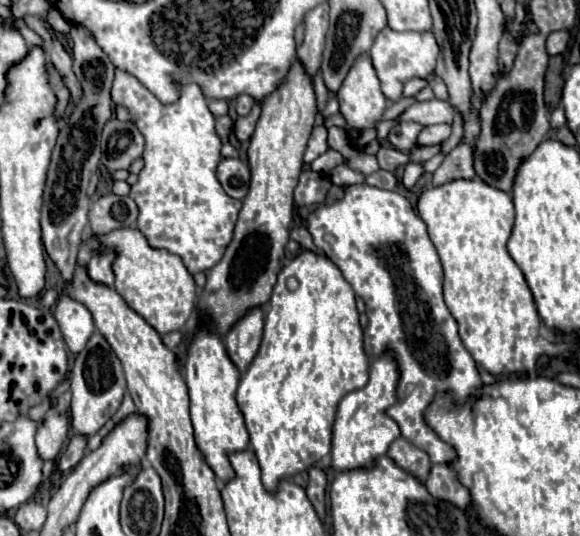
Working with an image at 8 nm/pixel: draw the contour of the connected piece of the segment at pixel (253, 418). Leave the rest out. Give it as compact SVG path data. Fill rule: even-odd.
M302 250L278 274L278 282L264 318L264 338L260 350L248 370L242 374L236 394L236 402L240 402L240 410L250 434L252 450L256 452L262 468L262 482L268 492L274 492L282 478L308 470L330 452L332 424L338 402L348 392L358 390L368 382L368 368L370 358L364 350L364 332L360 328L356 294L350 282L344 278L344 274L340 274L340 268L326 254ZM290 278L298 282L296 290L286 286Z

